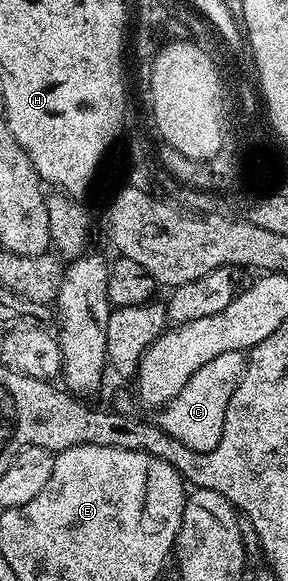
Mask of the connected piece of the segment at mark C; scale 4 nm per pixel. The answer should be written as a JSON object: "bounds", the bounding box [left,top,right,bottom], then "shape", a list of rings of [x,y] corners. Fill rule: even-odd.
{"bounds":[158,352,245,453],"shape":[[[219,352],[212,360],[205,362],[158,413],[159,427],[197,453],[214,450],[217,442],[221,442],[227,403],[243,372],[244,363],[245,356],[241,352]]]}

